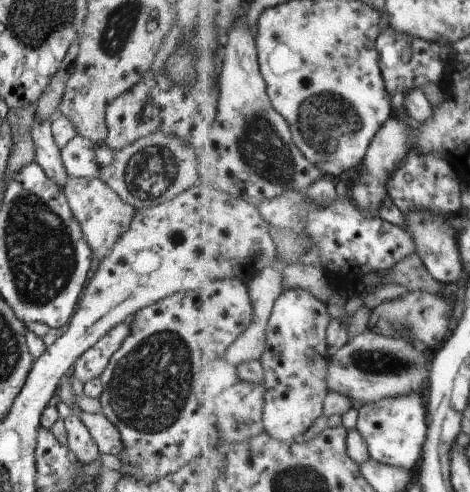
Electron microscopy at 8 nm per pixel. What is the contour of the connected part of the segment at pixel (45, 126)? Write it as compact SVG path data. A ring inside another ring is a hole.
M34 120L31 130L35 160L42 167L46 176L56 182L56 186L63 190L70 180L61 158L61 148L56 144L51 133L51 121Z

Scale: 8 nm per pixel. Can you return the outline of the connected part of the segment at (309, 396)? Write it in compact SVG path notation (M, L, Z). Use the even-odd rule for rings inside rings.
M287 289L276 302L268 326L266 352L261 360L265 366L268 388L265 400L265 432L281 441L293 442L306 434L324 414L324 400L330 394L328 365L330 352L328 330L332 314L328 305L304 289Z

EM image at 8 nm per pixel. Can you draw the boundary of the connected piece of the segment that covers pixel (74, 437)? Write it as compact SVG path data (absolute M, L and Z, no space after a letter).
M74 414L68 415L63 421L65 422L67 447L77 457L77 460L82 465L88 465L96 460L101 453L86 425Z

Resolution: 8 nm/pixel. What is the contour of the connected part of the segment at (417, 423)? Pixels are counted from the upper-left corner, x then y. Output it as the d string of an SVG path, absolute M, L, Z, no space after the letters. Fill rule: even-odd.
M406 394L400 398L365 404L359 410L356 427L368 440L372 458L411 472L418 460L425 456L425 446L429 440L428 406L424 402L424 394Z

